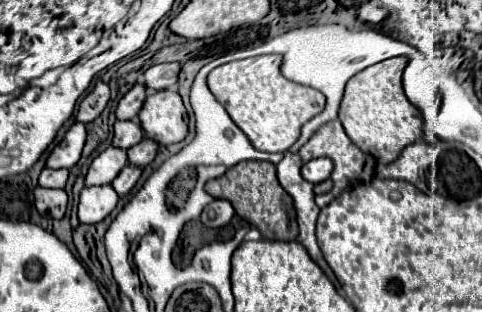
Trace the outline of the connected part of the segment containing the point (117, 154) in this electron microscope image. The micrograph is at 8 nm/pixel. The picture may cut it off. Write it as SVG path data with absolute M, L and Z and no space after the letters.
M109 145L103 153L99 153L95 157L95 161L89 167L89 173L85 177L85 185L105 185L111 183L119 171L127 165L127 157L125 157L125 149L117 149L115 145Z

